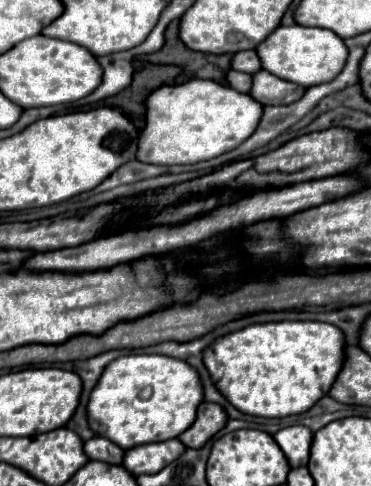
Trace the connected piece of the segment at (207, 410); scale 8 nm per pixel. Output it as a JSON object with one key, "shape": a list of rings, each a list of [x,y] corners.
{"shape":[[[202,402],[198,408],[196,422],[178,438],[188,448],[202,448],[216,432],[220,432],[226,426],[226,422],[228,422],[228,414],[220,404]]]}

